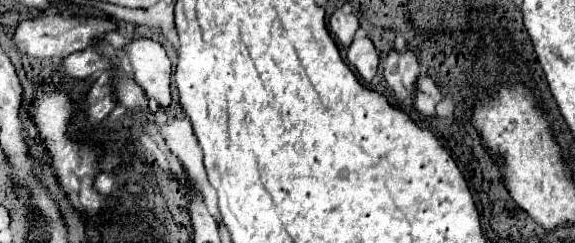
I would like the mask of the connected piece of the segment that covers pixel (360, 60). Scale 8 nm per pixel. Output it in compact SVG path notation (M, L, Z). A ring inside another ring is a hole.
M355 38L347 50L347 60L357 68L365 82L371 82L371 78L377 74L379 56L369 38Z

